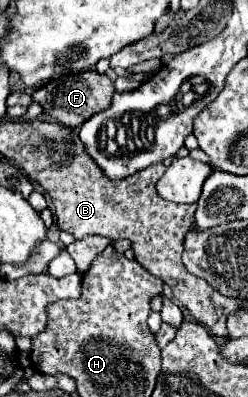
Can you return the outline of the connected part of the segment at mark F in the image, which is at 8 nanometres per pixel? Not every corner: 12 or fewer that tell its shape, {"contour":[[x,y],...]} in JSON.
{"contour":[[95,71],[33,91],[49,119],[79,127],[105,111],[113,81]]}

